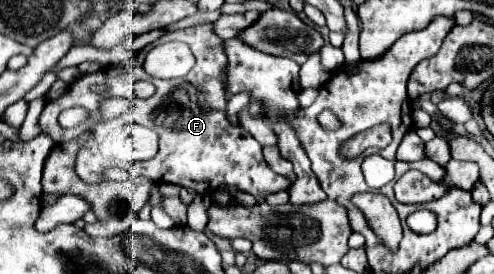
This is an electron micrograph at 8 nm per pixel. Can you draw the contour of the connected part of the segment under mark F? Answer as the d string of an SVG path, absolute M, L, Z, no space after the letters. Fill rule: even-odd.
M212 22L168 32L160 40L156 40L156 44L142 48L136 56L122 62L118 68L111 67L105 72L98 72L102 68L102 64L96 64L96 62L84 62L78 66L80 70L76 66L58 70L58 78L66 80L68 84L74 82L74 78L78 78L80 72L86 76L76 80L62 98L58 98L54 102L46 102L38 124L40 124L42 132L46 132L57 144L78 138L90 126L90 132L94 136L82 146L78 153L75 163L75 171L78 176L86 183L99 183L106 181L106 176L104 176L106 170L117 169L126 170L130 174L130 178L135 178L144 176L143 165L146 165L146 176L152 178L154 182L170 182L170 184L184 186L190 190L198 190L200 184L206 184L206 194L214 194L216 190L226 188L226 186L236 186L240 192L248 192L248 194L256 196L258 200L262 200L264 196L268 196L272 192L288 190L290 182L270 170L270 166L266 164L266 160L262 156L262 146L254 140L254 136L248 134L248 130L242 130L240 124L232 124L226 116L226 102L228 102L228 98L226 98L226 62L228 62L228 58L224 52L224 40L218 38L218 34L214 34ZM168 40L186 42L190 46L192 54L196 56L196 66L184 78L174 78L174 80L150 78L142 68L144 56L148 54L148 50L152 46L168 42ZM139 78L140 80L150 80L156 86L154 96L142 99L135 95L134 85ZM96 82L105 84L107 89L112 90L109 94L103 94L103 96L107 96L103 100L96 98L96 94L90 90L90 86ZM72 106L88 108L90 120L76 128L64 130L58 124L58 114L64 108L72 108ZM128 124L142 124L146 128L152 128L158 134L160 148L154 158L132 162L132 164L120 162L118 158L110 158L108 148L116 136L116 132L112 132L112 130L120 130Z

